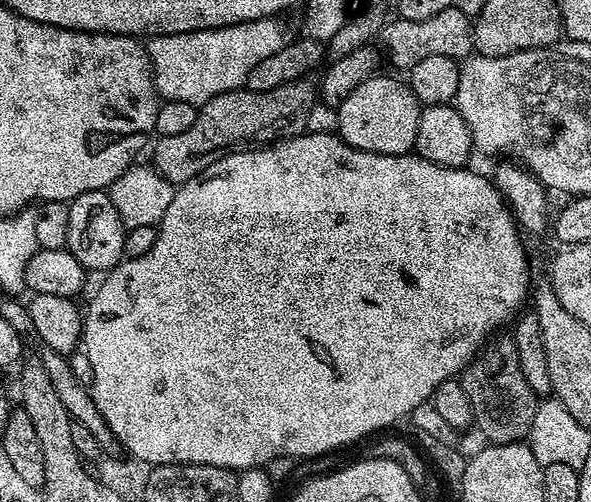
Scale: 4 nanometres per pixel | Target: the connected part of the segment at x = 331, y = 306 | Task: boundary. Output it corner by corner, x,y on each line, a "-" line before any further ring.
305,132
305,133
300,133
300,134
299,134
299,136
297,136
297,137
289,137
289,138
287,138
287,140
286,140
286,141
277,141
277,142
274,142
274,143
272,143
272,144
270,144
270,145
268,145
268,146
266,146
266,147
248,147
248,148
245,148
245,149
240,149
240,150
238,150
238,151
236,151
236,152
234,152
234,153
225,153
225,154
223,154
223,156
222,156
222,157
216,157
216,158
214,158
214,160
212,160
212,161
211,161
211,162
210,162
210,163
207,163
207,164
204,164
204,167
203,167
203,169
202,169
202,170
201,170
201,171
200,171
200,172
199,172
199,174
197,174
197,176
195,176
195,177
194,177
194,178
193,178
193,179
189,179
189,180
188,180
188,181
187,181
187,182
186,182
186,183
184,183
184,185
181,185
181,186
178,186
178,188
176,188
176,190
175,190
175,194
174,194
174,195
173,195
173,203
169,203
169,211
165,211
165,215
164,215
164,216
163,216
163,218
161,218
161,220
160,220
160,221
159,221
159,224
158,224
158,226
157,226
157,228
158,228
158,231
159,231
159,234
158,234
158,235
157,235
157,243
153,243
153,247
149,247
149,251
145,251
145,255
141,255
141,256
140,256
140,257
127,257
127,258
126,258
126,259
124,259
124,260
122,260
122,261
120,261
120,262
119,262
119,264
118,264
118,265
116,265
116,266
115,266
115,268
114,268
114,269
112,269
112,270
110,270
110,272
108,272
108,273
107,273
107,274
106,274
106,276
104,276
104,277
107,277
107,278
105,278
105,279
104,279
104,281
103,281
103,282
101,282
101,283
100,283
100,285
99,285
99,290
97,290
97,291
96,291
96,293
95,293
95,294
93,294
93,295
92,295
92,297
91,297
91,302
89,302
89,303
88,303
88,305
87,305
87,309
86,309
86,305
85,305
85,312
84,312
84,313
83,313
83,336
82,336
82,338
81,338
81,349
82,349
82,352
85,352
85,353
87,353
87,354
88,354
88,355
89,355
89,363
90,363
90,364
92,364
92,366
93,366
93,379
92,379
92,380
91,380
91,383
90,383
90,386
89,386
89,388
90,388
90,390
91,390
91,394
92,394
92,395
93,395
93,399
94,399
94,400
95,400
95,402
96,402
96,403
97,403
97,411
101,411
101,415
102,415
102,416
103,416
103,418
104,418
104,419
105,419
105,423
106,423
106,424
107,424
107,425
108,425
108,426
109,426
109,427
110,427
110,428
111,428
111,436
112,436
112,437
114,437
114,438
115,438
115,440
116,440
116,441
118,441
118,442
119,442
119,444
120,444
120,445
122,445
122,446
123,446
123,448
124,448
124,450
126,450
126,452
128,452
128,453
130,453
130,454
131,454
131,456
133,456
133,457
135,457
135,458
137,458
137,459
138,459
138,460
139,460
139,461
143,461
143,462
144,462
144,463
146,463
146,465
147,465
147,466
148,466
148,467
154,467
154,466
156,466
156,465
208,465
208,466
209,466
209,467
221,467
221,468
222,468
222,469
229,469
229,470
232,470
232,471
242,471
242,470
245,470
245,469
257,469
257,468
260,468
260,467
264,467
264,466
265,466
265,465
266,465
266,464
267,464
267,463
269,463
269,461
270,461
270,460
271,460
271,459
274,459
274,458
276,458
276,457
278,457
278,456
291,456
291,457
294,457
294,458
296,458
296,459
302,459
302,457
319,457
319,456
321,456
321,455
322,455
322,453
327,453
327,452
329,452
329,451
330,451
330,449
339,449
339,448
341,448
341,447
342,447
342,445
351,445
351,444
353,444
353,443
354,443
354,441
359,441
359,440
361,440
361,439
362,439
362,437
367,437
367,436
369,436
369,435
370,435
370,433
375,433
375,432
376,432
376,433
375,433
375,434
378,434
378,433
379,433
379,432
380,432
380,431
387,431
387,430
390,430
390,429
387,429
387,428
389,428
389,427
390,427
390,425
391,425
391,424
393,424
393,423
394,423
394,421
399,421
399,420
401,420
401,419
402,419
402,417
403,417
403,420
404,420
404,419
407,419
407,418
410,418
410,415
411,415
411,413
412,413
412,411
413,411
413,410
414,410
414,409
416,409
416,408
417,408
417,407
421,407
421,406
422,406
422,405
425,405
425,404
428,404
428,402
430,402
430,399
431,399
431,397
432,397
432,395
433,395
433,394
434,394
434,393
435,393
435,389
436,389
436,388
437,388
437,386
438,386
438,385
440,385
440,384
441,384
441,383
445,383
445,382
446,382
446,381
450,381
450,380
452,380
452,379
455,379
455,378
458,378
458,377
459,377
459,376
460,376
460,374
462,374
462,372
463,372
463,370
464,370
464,369
466,369
466,367
467,367
467,365
468,365
468,364
469,364
469,362
470,362
470,361
471,361
471,360
472,360
472,359
474,359
474,357
475,357
475,356
477,356
477,354
478,354
478,352
479,352
479,350
480,350
480,349
482,349
482,348
483,348
483,346
484,346
484,345
486,345
486,344
487,344
487,342
488,342
488,340
489,340
489,338
490,338
490,337
491,337
491,336
492,336
492,334
494,334
494,333
495,333
495,332
496,332
496,331
499,331
499,330
495,330
495,331
494,331
494,329
499,329
499,328
501,328
501,327
502,327
502,325
503,325
503,324
505,324
505,323
506,323
506,321
508,321
508,323
511,323
511,322
514,322
514,321
515,321
515,320
516,320
516,317
517,317
517,314
518,314
518,313
519,313
519,312
520,312
520,310
522,310
522,309
523,309
523,308
524,308
524,306
523,306
523,307
522,307
522,305
523,305
523,304
525,304
525,303
526,303
526,301
527,301
527,304
528,304
528,301
529,301
529,294
530,294
530,293
531,293
531,292
532,292
532,289
533,289
533,286
532,286
532,274
533,274
533,269
532,269
532,267
531,267
531,268
530,268
530,267
529,267
529,266
527,266
527,253
526,253
526,251
525,251
525,250
523,250
523,241
524,241
524,238
523,238
523,237
522,237
522,236
521,236
521,233
520,233
520,230
519,230
519,229
518,229
518,228
517,228
517,226
516,226
516,222
515,222
515,219
514,219
514,218
513,218
513,217
512,217
512,213
511,213
511,209
510,209
510,207
509,207
509,206
508,206
508,205
507,205
507,204
506,204
506,202
505,202
505,201
504,201
504,199
503,199
503,197
502,197
502,195
501,195
501,194
500,194
500,193
499,193
499,192
498,192
498,190
497,190
497,189
496,189
496,187
495,187
495,183
494,183
494,180
492,180
492,178
491,178
491,177
490,177
490,176
487,176
487,177
482,177
482,175
481,175
481,174
479,174
479,173
474,173
474,171
473,171
473,170
471,170
471,167
464,167
464,168
461,168
461,169
450,169
450,168
449,168
449,167
445,167
445,166
444,166
444,165
438,165
438,164
437,164
437,163
433,163
433,162
432,162
432,161
430,161
430,160
429,160
429,159
425,159
425,158
424,158
424,157
420,157
420,156
418,156
418,155
412,155
412,154
411,154
411,153
402,153
402,155
400,155
400,156
399,156
399,157
398,157
398,156
397,156
397,155
381,155
381,154
380,154
380,153
366,153
366,152
365,152
365,151
361,151
361,150
360,150
360,149
354,149
354,148
353,148
353,146
352,146
352,145
350,145
350,144
349,144
349,143
345,143
345,142
344,142
344,141
343,141
343,138
342,138
342,137
340,137
340,136
338,136
338,135
336,135
336,134
333,134
333,133
309,133
309,132

